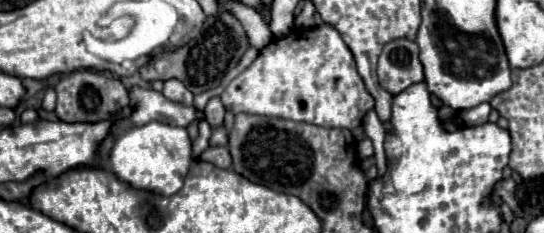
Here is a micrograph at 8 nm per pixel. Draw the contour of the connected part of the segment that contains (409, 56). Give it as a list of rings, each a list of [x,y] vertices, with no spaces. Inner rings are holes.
[[[408,38],[386,44],[378,60],[378,80],[380,86],[394,96],[408,86],[422,82],[424,74],[418,58],[418,44]]]

